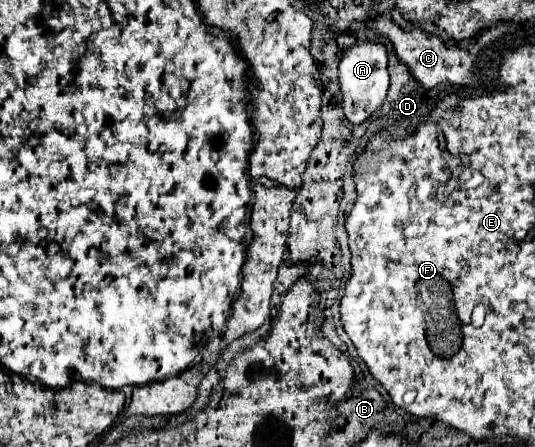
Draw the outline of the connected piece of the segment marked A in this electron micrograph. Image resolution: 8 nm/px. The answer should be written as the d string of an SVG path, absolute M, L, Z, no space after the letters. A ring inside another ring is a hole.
M360 42L352 46L350 50L344 52L340 66L338 66L338 76L340 76L340 92L342 92L342 110L344 116L352 124L362 124L368 120L384 102L386 92L388 92L388 56L386 48L378 42Z

